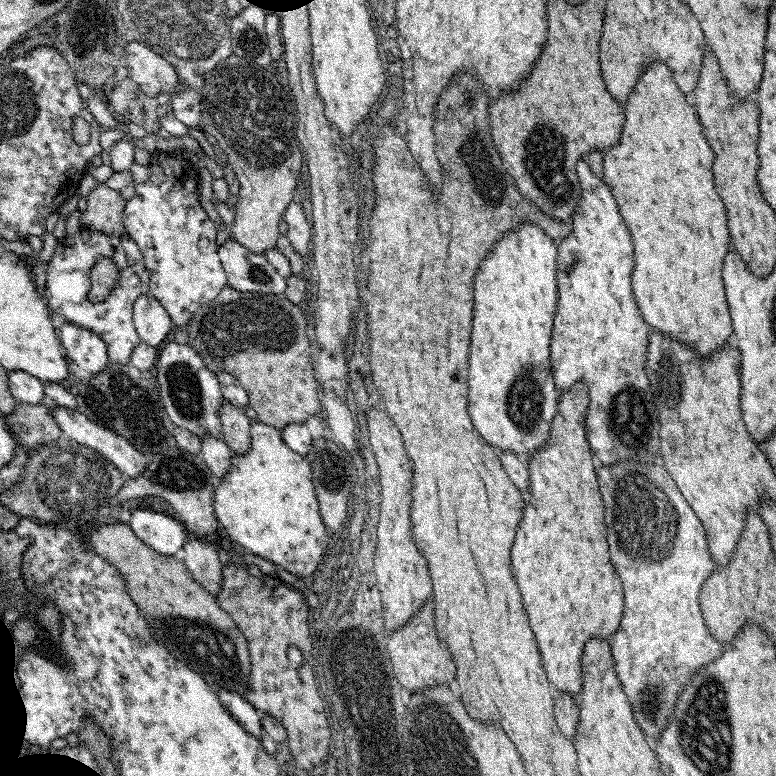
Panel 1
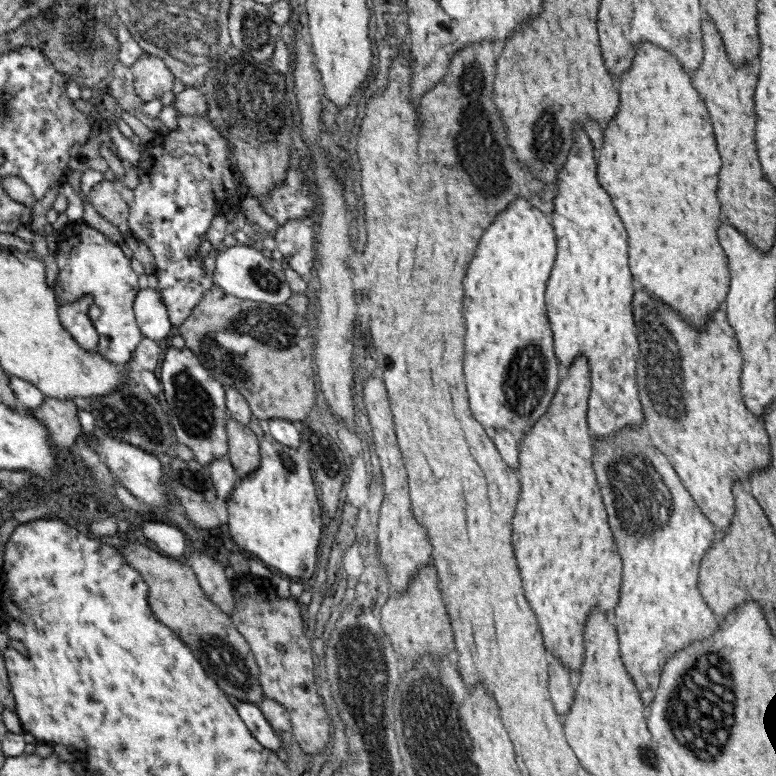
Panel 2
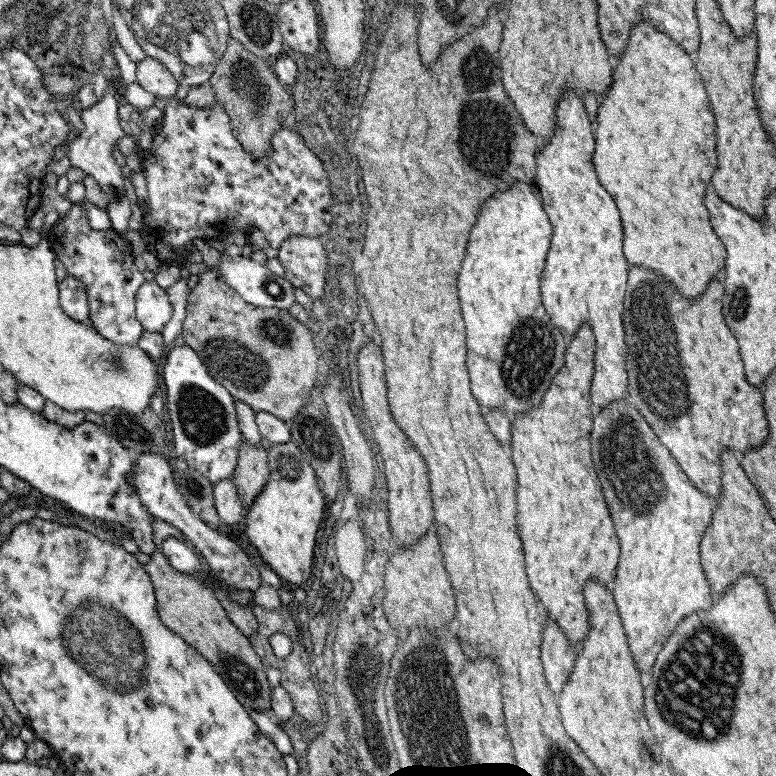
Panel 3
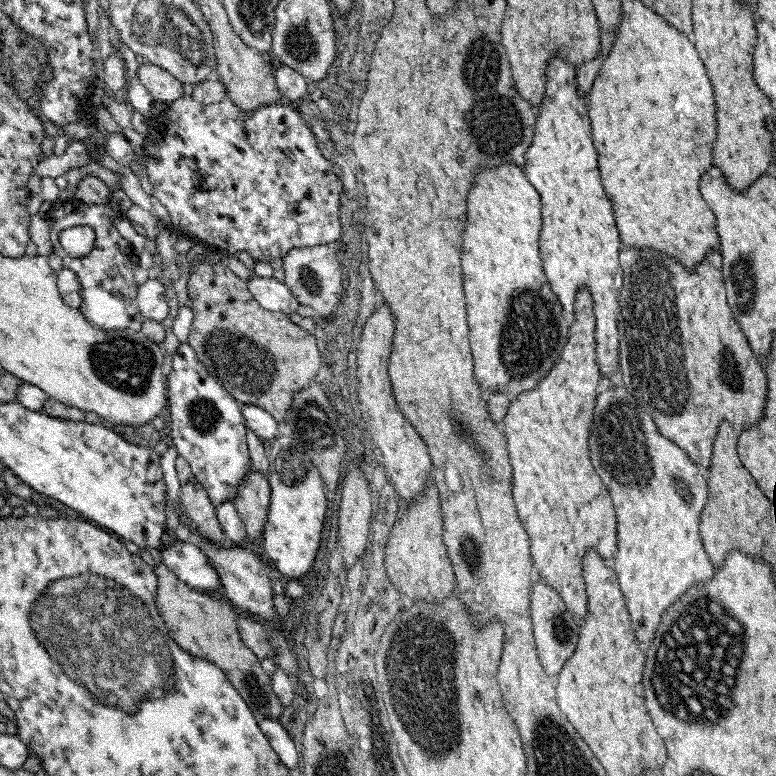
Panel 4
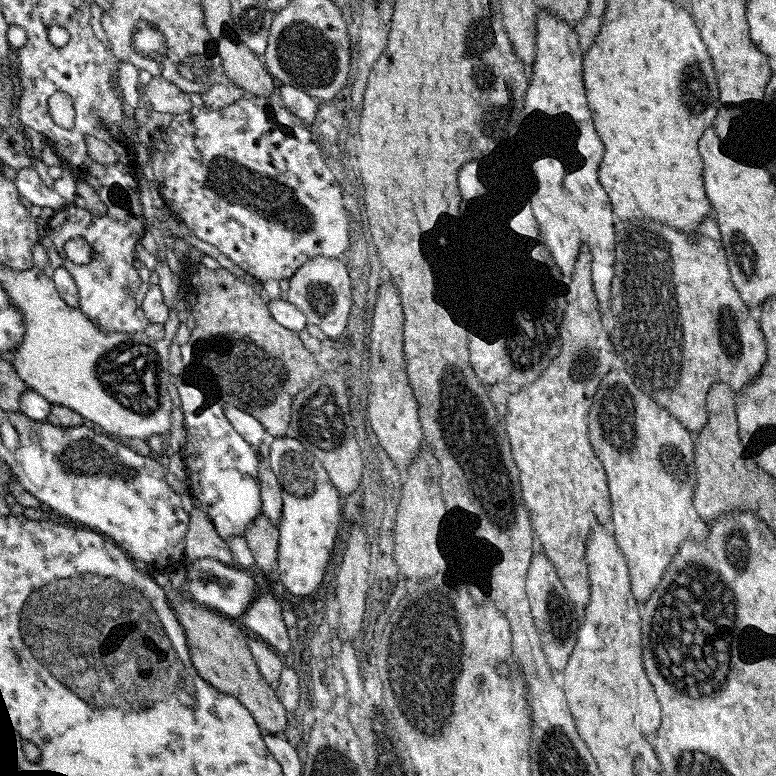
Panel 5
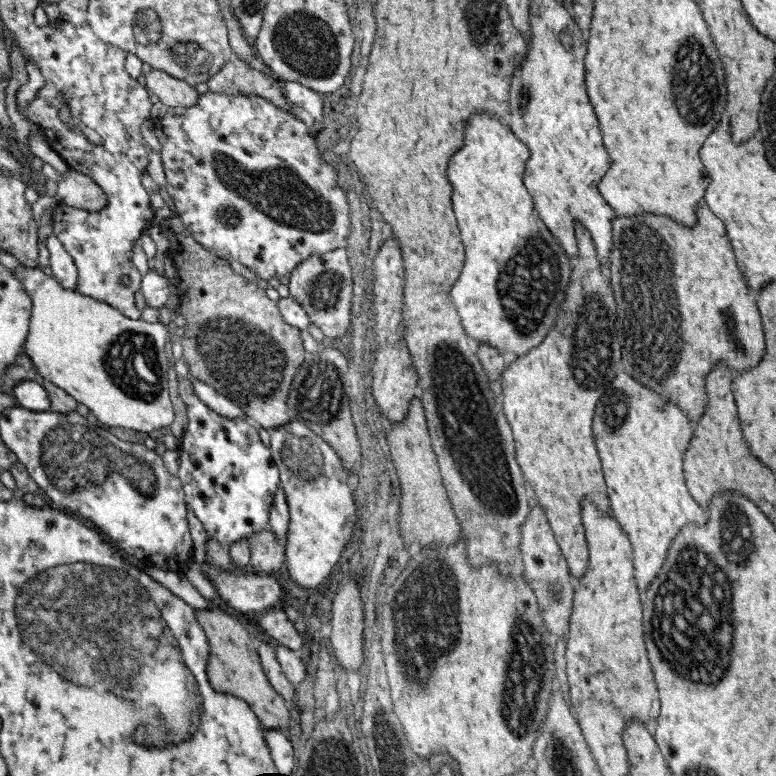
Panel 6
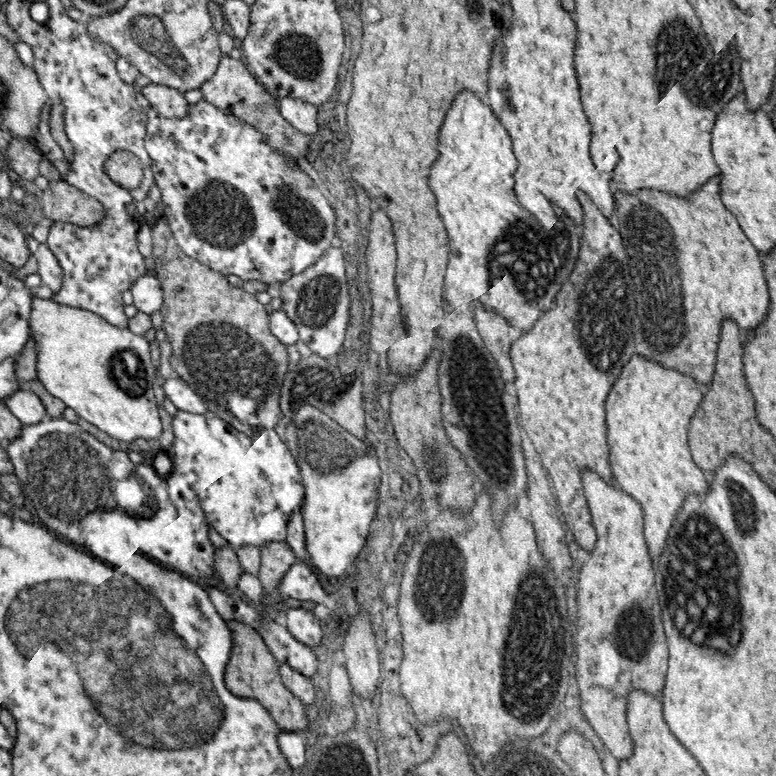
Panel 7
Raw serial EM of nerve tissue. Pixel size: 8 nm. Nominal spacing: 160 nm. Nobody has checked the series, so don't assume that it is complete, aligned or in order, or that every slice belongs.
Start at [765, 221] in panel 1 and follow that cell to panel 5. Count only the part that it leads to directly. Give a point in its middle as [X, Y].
[719, 4]

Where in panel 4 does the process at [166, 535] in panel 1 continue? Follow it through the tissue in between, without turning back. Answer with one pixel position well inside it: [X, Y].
[184, 559]

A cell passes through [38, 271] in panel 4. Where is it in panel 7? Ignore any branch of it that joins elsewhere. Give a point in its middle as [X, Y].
[103, 372]

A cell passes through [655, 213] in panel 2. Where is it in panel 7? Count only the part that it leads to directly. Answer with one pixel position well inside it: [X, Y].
[647, 78]

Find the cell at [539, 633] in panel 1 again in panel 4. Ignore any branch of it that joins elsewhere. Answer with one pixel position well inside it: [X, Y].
[559, 500]

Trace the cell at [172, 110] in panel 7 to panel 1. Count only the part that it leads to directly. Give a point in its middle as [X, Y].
[153, 75]

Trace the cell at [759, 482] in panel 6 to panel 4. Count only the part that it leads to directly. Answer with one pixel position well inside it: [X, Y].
[738, 518]

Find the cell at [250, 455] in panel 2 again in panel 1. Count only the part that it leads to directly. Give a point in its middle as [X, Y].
[235, 425]

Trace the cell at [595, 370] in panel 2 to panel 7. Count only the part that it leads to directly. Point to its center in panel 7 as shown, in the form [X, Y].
[532, 91]

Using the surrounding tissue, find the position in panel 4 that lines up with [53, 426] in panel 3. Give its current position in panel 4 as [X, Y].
[53, 426]

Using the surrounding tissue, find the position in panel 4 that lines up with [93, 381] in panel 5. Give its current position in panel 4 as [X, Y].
[91, 371]

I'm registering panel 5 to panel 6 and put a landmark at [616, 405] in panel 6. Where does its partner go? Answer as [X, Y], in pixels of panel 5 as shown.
[614, 395]

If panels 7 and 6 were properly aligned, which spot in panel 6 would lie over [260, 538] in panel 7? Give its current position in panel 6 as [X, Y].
[250, 547]

